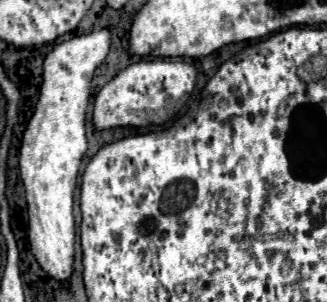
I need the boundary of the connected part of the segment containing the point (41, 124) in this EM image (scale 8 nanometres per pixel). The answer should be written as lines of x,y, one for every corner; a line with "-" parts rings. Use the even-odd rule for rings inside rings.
98,29
86,37
58,43
44,59
44,81
32,119
20,145
20,177
28,213
28,243
46,275
68,283
74,271
74,187
88,149
86,109
92,93
92,75
110,53
110,31

